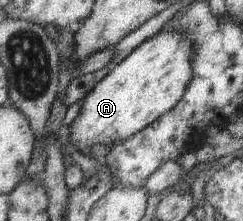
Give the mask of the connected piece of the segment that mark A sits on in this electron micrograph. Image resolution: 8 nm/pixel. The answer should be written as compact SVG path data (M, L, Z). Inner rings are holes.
M180 31L159 32L117 63L83 99L84 104L70 126L69 140L73 146L84 155L96 144L111 149L113 142L128 139L169 112L181 100L193 74L191 42Z

